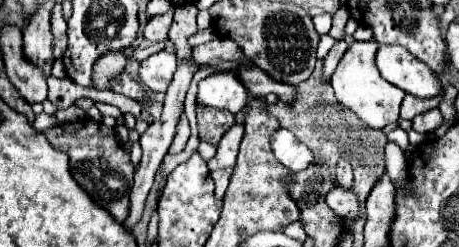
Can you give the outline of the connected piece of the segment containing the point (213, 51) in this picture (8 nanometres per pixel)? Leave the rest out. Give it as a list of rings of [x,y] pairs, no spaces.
[[[215,38],[211,42],[195,46],[193,48],[193,60],[197,64],[205,64],[205,66],[247,62],[245,56],[241,56],[241,50],[237,48],[237,44],[233,44],[233,40],[225,40],[225,38],[221,38],[221,40]]]

